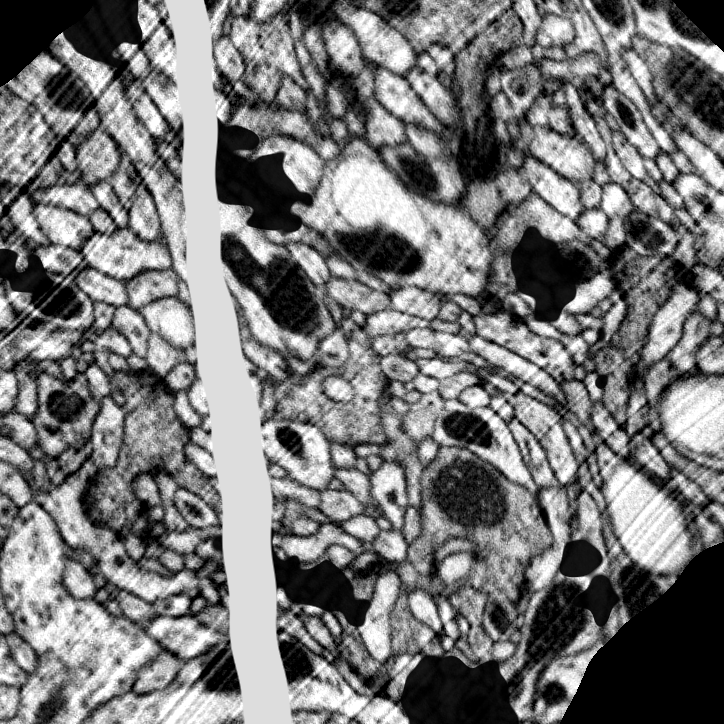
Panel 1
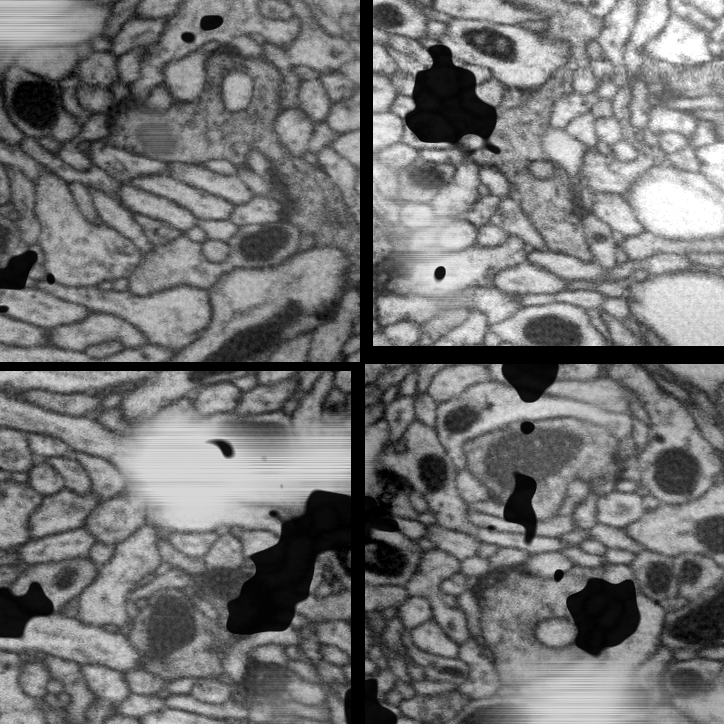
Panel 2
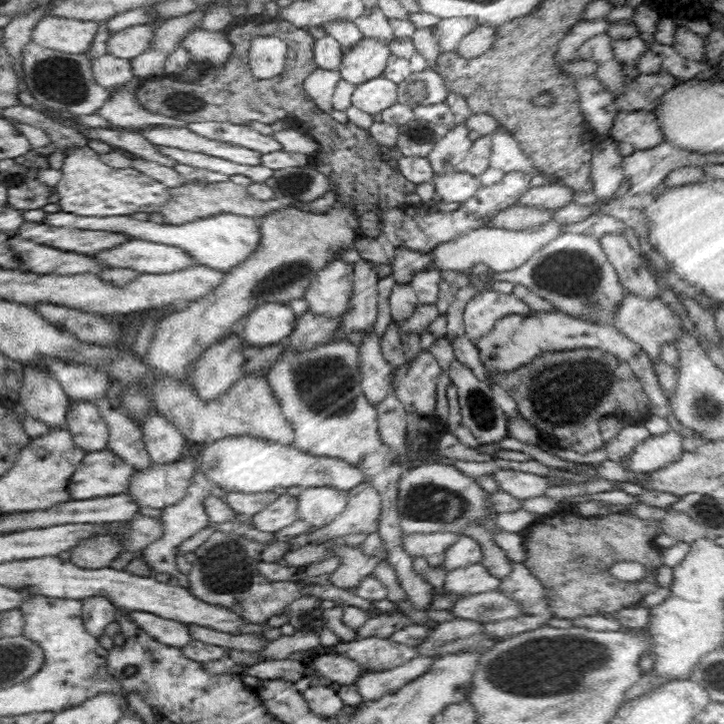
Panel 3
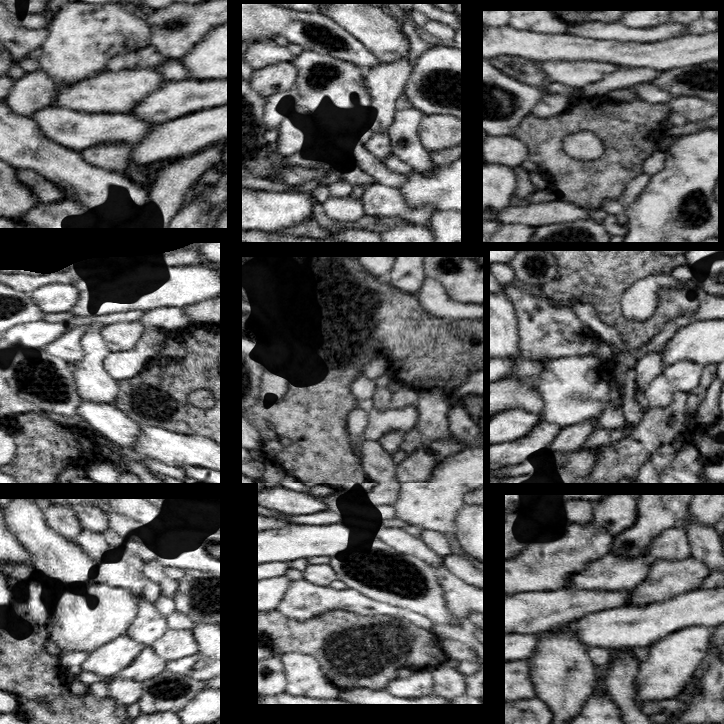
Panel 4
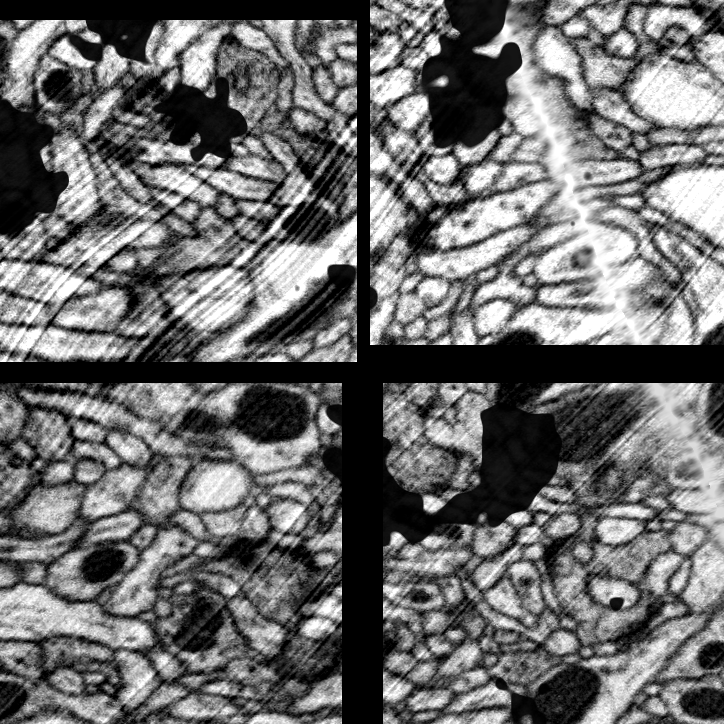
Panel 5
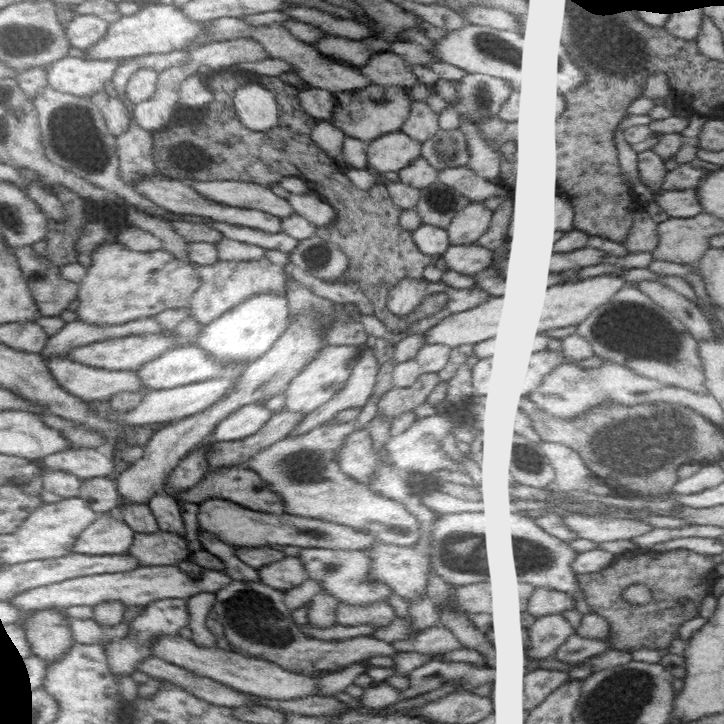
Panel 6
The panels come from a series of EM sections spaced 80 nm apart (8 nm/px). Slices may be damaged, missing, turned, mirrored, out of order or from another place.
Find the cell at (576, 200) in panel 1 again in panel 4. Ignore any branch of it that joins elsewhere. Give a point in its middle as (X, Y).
(113, 658)

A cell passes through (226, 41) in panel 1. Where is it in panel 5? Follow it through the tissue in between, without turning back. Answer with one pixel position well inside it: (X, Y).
(98, 235)

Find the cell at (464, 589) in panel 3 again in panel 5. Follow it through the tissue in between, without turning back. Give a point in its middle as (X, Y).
(503, 599)

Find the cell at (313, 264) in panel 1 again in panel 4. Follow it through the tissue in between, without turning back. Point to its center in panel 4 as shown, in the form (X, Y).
(508, 426)

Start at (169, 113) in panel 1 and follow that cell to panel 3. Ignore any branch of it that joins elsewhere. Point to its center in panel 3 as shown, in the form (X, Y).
(148, 258)

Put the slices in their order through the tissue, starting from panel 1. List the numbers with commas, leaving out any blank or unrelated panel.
1, 5, 2, 3, 6, 4

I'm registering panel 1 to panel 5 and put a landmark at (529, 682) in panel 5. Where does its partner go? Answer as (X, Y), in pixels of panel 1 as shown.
(213, 636)

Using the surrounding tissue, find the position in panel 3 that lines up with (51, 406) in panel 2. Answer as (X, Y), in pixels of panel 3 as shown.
(85, 327)

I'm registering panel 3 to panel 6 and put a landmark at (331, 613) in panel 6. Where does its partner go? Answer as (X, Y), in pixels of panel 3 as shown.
(293, 558)

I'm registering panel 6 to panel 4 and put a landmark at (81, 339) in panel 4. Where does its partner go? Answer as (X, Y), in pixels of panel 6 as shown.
(113, 84)

